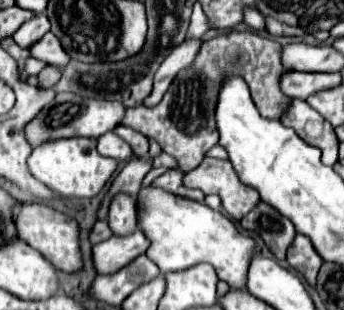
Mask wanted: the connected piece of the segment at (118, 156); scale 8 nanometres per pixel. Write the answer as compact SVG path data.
M106 133L98 137L98 153L104 157L112 157L116 161L128 161L132 157L132 147L114 133Z

